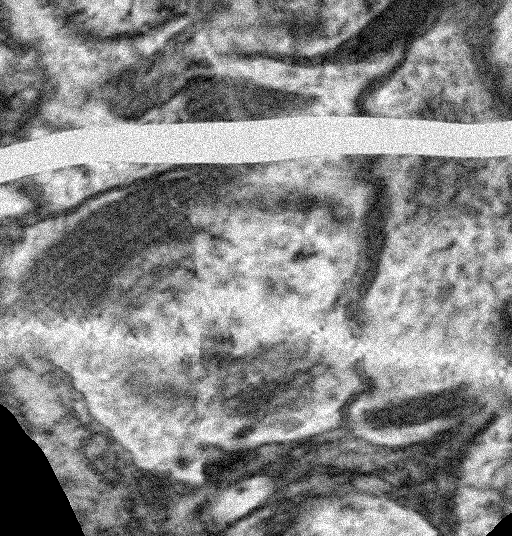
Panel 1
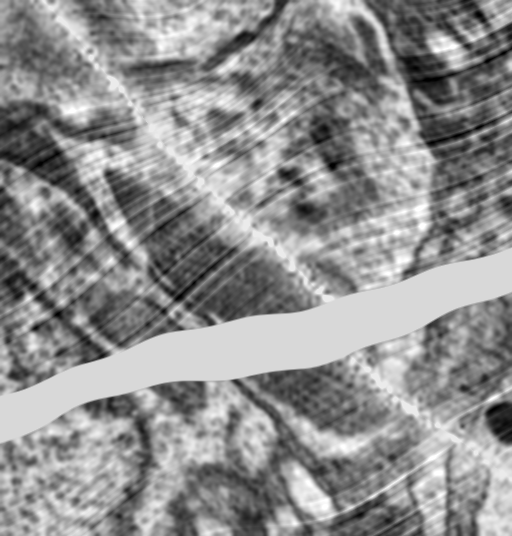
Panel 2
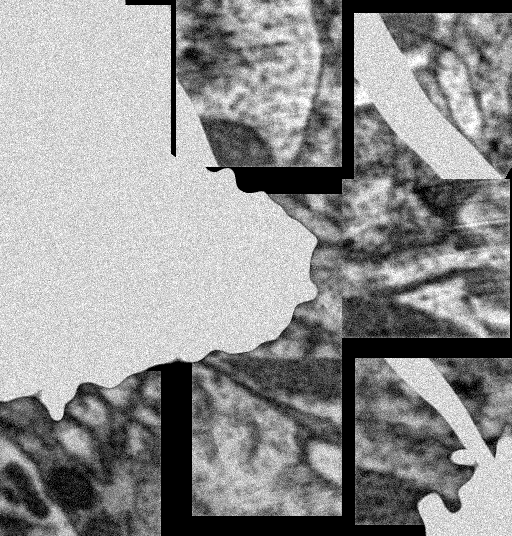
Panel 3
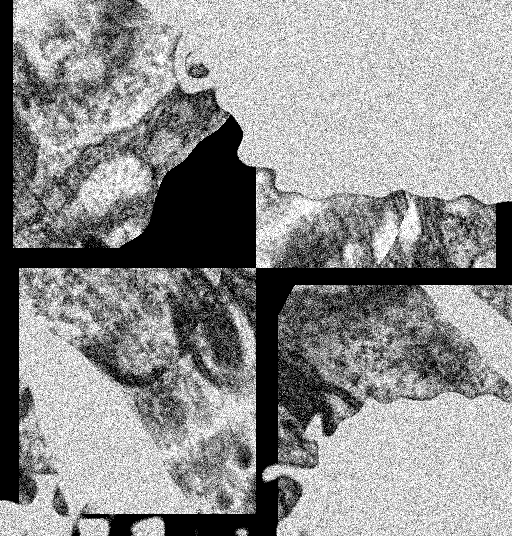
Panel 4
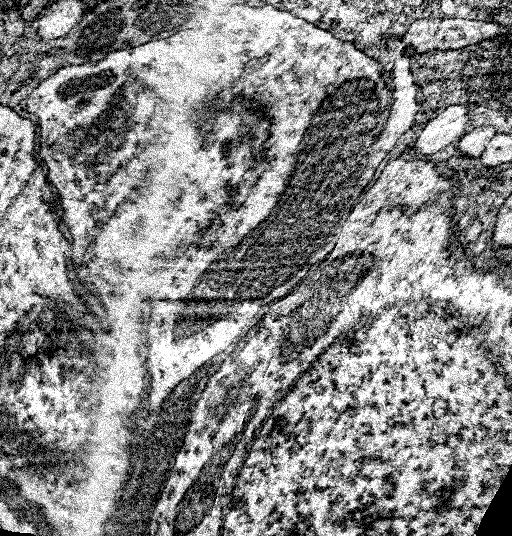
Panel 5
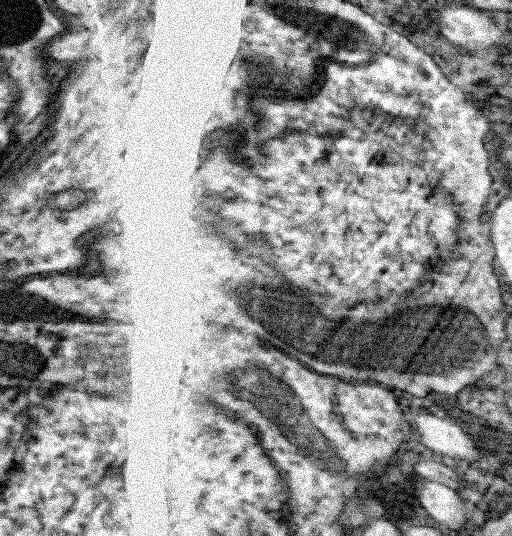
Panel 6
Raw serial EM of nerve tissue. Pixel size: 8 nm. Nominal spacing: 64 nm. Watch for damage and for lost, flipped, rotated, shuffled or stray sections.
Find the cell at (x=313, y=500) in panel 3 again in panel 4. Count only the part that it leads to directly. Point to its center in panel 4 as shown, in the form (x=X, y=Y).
(x=353, y=257)

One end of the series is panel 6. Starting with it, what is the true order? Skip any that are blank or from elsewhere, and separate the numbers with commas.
6, 4, 1, 2, 5, 3

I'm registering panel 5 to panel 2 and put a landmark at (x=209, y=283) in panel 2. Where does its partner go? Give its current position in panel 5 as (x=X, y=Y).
(x=291, y=252)

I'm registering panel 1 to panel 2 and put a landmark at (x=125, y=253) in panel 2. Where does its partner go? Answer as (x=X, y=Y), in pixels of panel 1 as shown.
(x=241, y=56)

